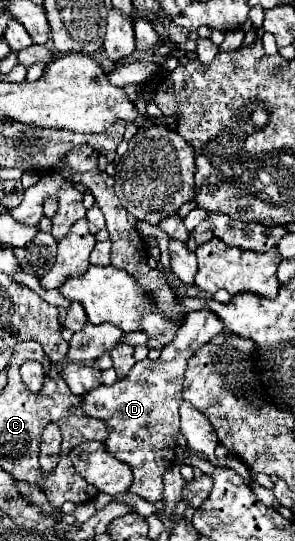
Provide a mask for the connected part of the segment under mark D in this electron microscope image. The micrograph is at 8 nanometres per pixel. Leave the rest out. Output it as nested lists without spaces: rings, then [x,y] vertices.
[[[203,308],[197,312],[189,312],[185,318],[185,324],[177,330],[177,336],[171,344],[167,344],[161,350],[159,360],[141,360],[133,366],[133,370],[123,378],[117,380],[113,386],[99,386],[91,392],[87,392],[87,396],[83,398],[83,410],[89,416],[101,418],[109,424],[111,434],[105,440],[107,450],[119,458],[121,462],[129,464],[133,470],[133,484],[131,484],[131,492],[139,494],[141,498],[145,498],[147,502],[157,502],[163,496],[163,474],[167,468],[171,468],[171,464],[175,464],[175,454],[177,454],[177,438],[179,438],[179,406],[181,406],[181,384],[183,384],[183,374],[185,374],[185,364],[187,360],[193,356],[193,352],[203,346],[205,340],[217,336],[223,330],[223,320],[219,320],[219,316],[215,316],[211,310]]]

